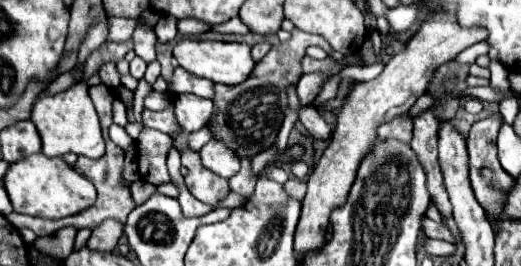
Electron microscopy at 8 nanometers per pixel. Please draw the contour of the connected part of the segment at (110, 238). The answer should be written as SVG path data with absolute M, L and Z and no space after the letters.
M109 218L101 222L93 232L97 234L91 234L89 246L97 246L99 250L113 250L117 246L117 240L123 236L123 226L121 222Z

